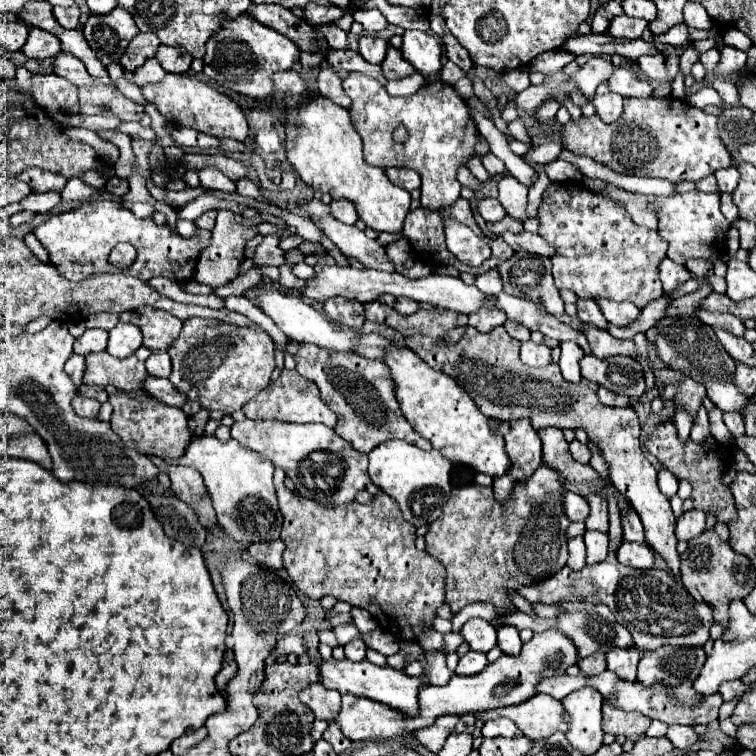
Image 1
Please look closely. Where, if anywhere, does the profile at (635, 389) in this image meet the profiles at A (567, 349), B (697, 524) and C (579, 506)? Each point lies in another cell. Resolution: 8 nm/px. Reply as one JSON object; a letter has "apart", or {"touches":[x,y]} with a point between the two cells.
{"A":{"touches":[579,367]},"B":"apart","C":"apart"}

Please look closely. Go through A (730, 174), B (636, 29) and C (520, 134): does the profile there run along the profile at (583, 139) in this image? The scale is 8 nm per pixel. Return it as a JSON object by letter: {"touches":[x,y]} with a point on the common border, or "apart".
{"A":{"touches":[724,167]},"B":"apart","C":"apart"}

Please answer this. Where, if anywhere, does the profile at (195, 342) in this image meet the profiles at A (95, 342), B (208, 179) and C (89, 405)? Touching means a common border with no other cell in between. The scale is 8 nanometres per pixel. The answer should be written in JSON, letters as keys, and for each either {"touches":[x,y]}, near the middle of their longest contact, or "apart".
{"A":"apart","B":"apart","C":"apart"}

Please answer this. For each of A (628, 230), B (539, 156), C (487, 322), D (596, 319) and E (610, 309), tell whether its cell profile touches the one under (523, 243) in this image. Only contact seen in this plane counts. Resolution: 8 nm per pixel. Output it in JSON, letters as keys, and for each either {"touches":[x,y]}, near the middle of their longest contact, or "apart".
{"A":{"touches":[548,243]},"B":"apart","C":"apart","D":"apart","E":"apart"}

